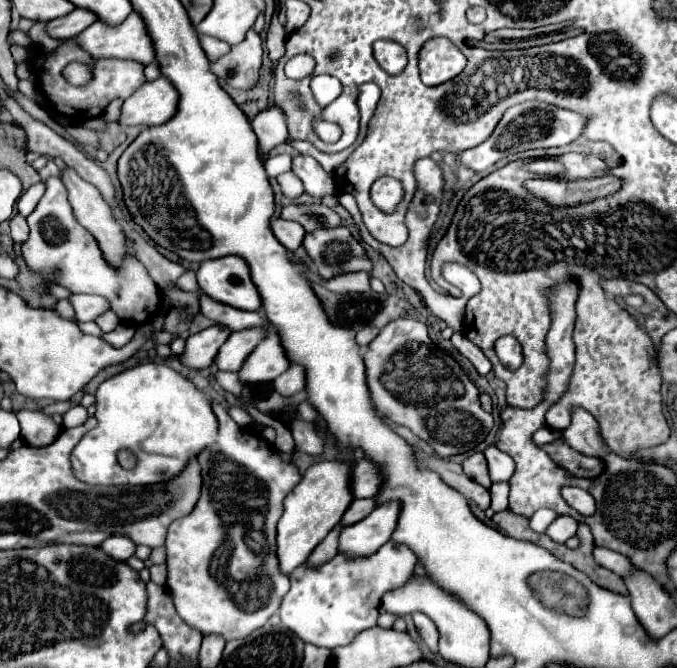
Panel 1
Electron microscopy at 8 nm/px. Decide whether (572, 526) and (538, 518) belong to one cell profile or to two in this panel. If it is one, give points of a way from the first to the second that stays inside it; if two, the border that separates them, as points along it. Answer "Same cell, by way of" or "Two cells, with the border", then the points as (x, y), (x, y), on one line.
Two cells, with the border (545, 533), (545, 531), (548, 529), (548, 526), (550, 526), (550, 524), (559, 515)

